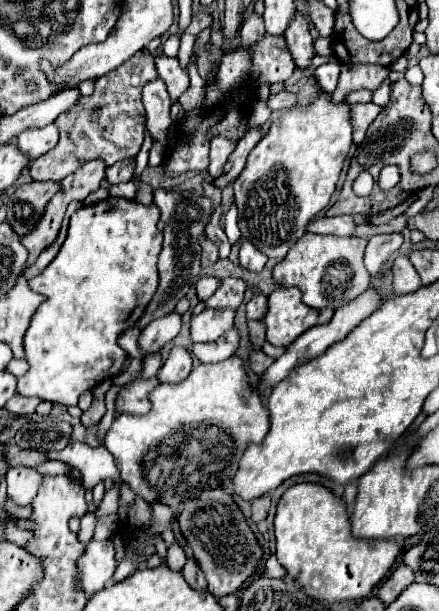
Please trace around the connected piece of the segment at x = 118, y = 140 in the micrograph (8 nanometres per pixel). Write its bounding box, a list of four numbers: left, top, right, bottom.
[29,50,159,182]

